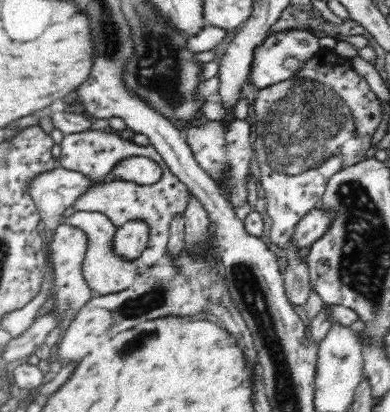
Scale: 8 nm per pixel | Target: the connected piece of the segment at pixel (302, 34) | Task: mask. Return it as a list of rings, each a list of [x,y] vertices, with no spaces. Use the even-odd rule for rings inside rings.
[[[286,28],[285,30],[271,32],[260,45],[253,49],[252,61],[247,83],[260,89],[266,89],[275,83],[290,79],[320,48],[320,37],[310,28]],[[294,59],[298,67],[292,71],[286,67],[286,61]]]

